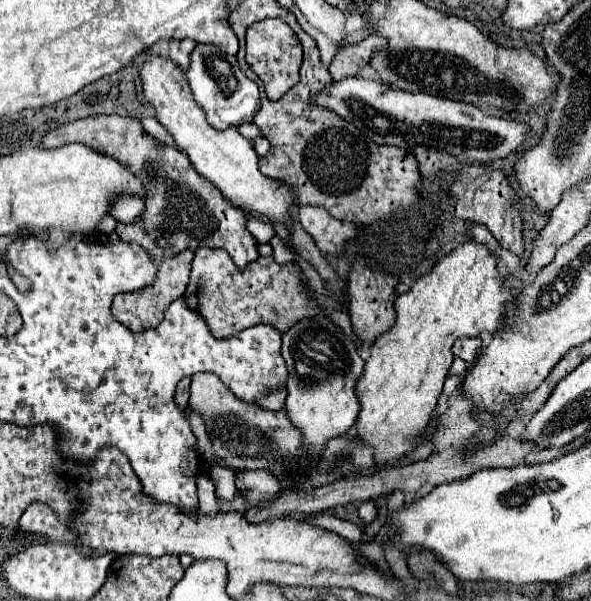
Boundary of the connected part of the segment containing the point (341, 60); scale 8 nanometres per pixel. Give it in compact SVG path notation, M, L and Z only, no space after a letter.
M371 35L367 39L355 43L353 47L341 49L329 67L333 81L343 81L345 77L359 75L359 69L369 65L372 54L375 51L386 50L387 47L388 41L385 38L379 35Z

